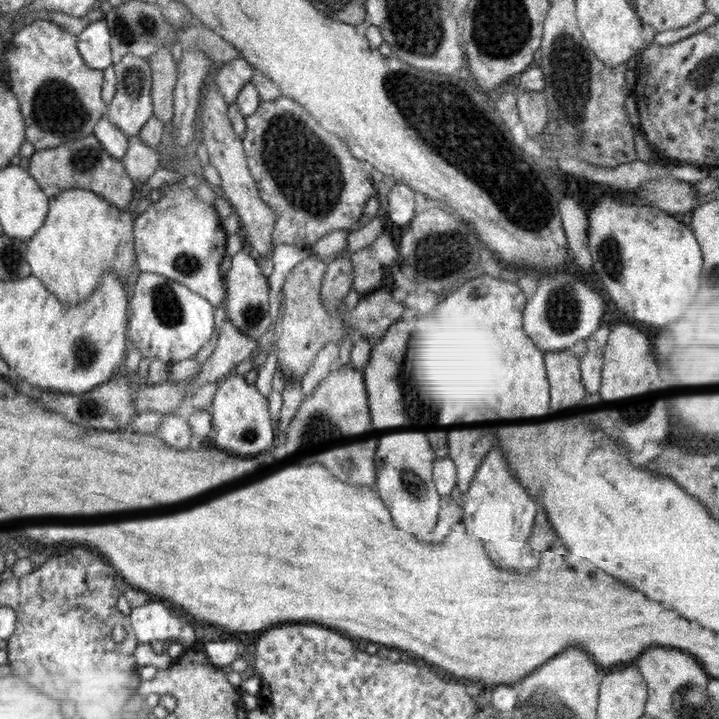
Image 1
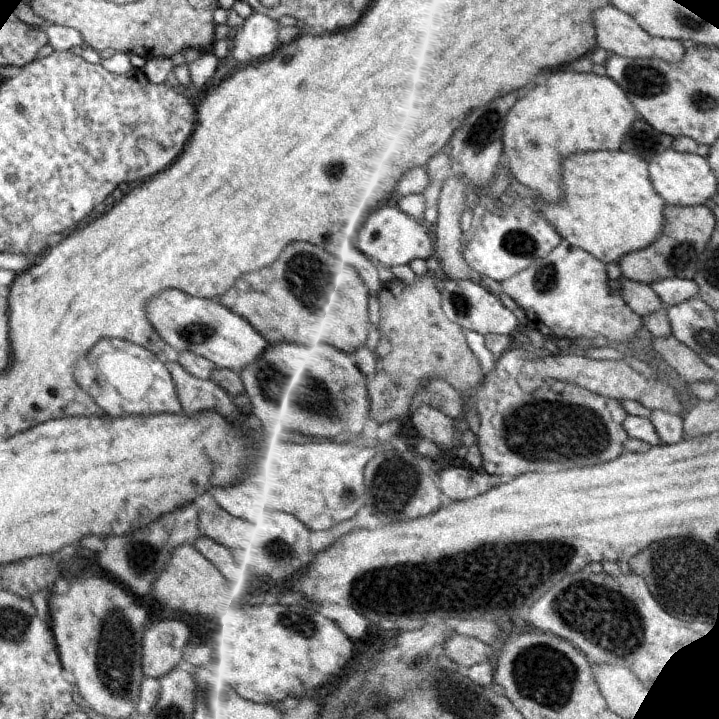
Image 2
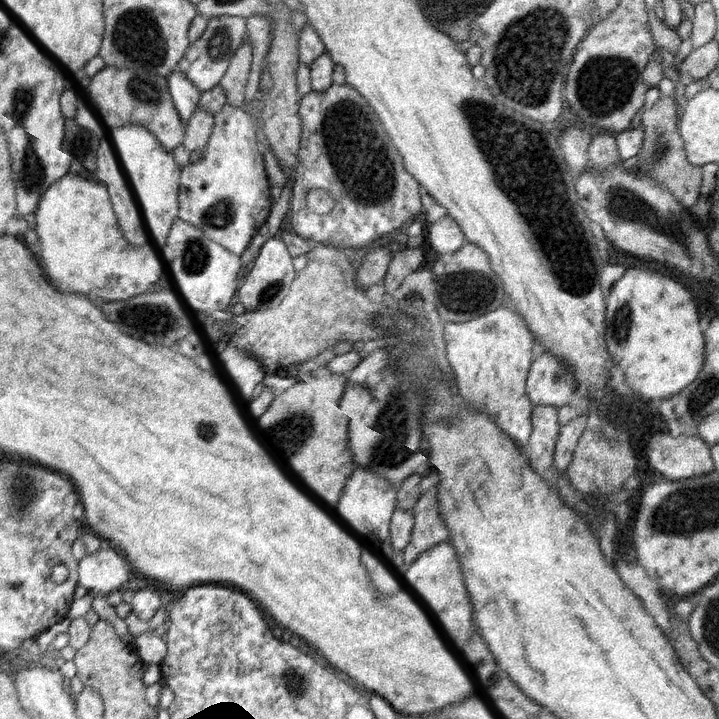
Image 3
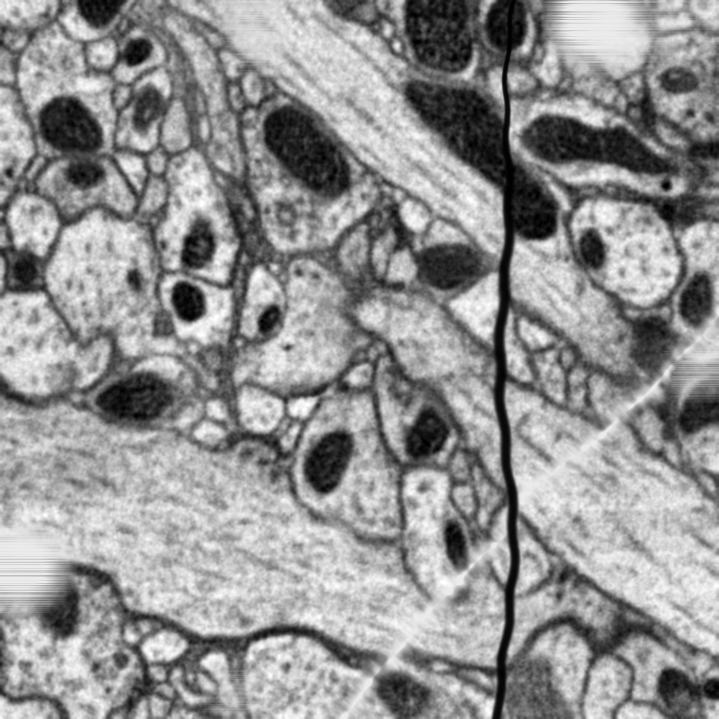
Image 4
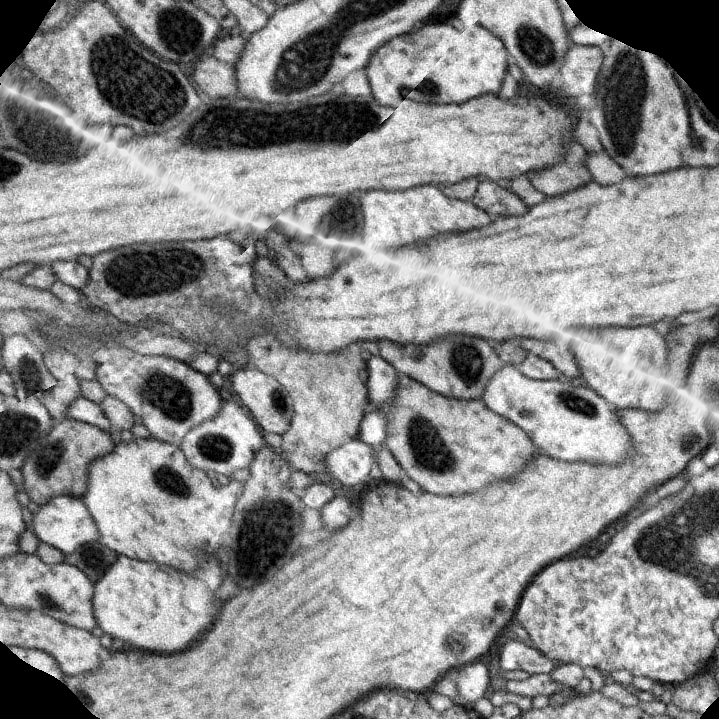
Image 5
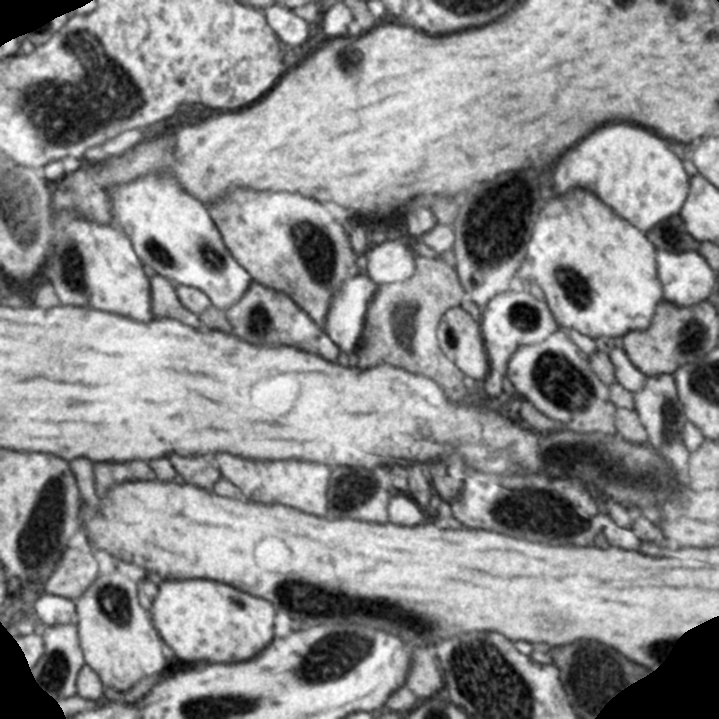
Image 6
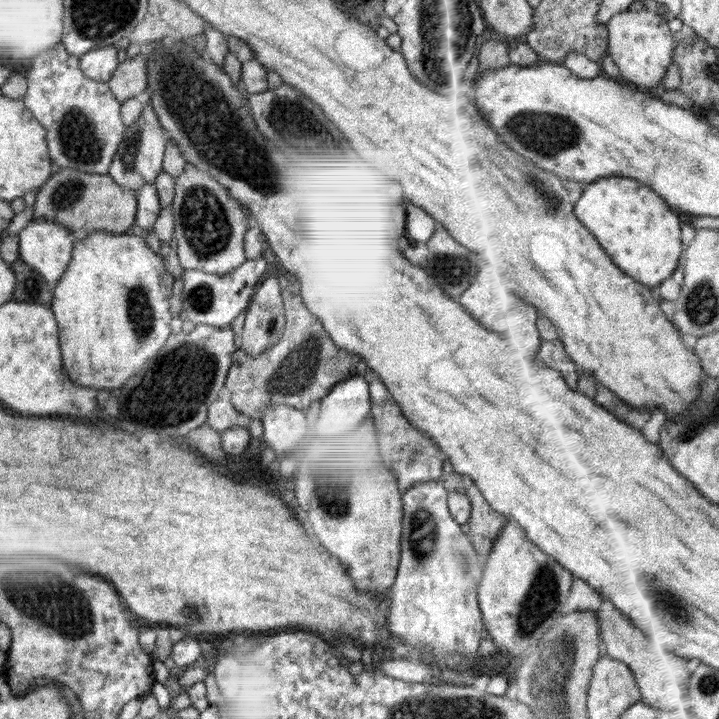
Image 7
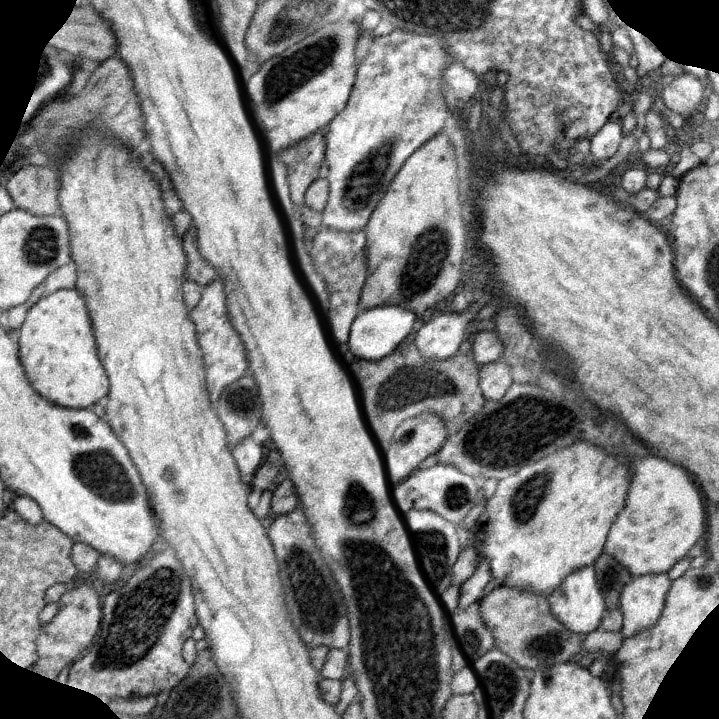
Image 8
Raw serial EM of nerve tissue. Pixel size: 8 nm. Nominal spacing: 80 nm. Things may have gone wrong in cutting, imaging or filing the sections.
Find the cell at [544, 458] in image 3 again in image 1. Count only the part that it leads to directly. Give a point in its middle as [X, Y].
[563, 370]

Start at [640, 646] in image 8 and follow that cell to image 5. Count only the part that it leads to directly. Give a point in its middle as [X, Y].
[76, 651]

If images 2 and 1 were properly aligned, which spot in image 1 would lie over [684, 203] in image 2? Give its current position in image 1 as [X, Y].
[40, 193]

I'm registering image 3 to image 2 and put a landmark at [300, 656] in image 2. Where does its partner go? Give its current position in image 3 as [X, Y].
[653, 313]

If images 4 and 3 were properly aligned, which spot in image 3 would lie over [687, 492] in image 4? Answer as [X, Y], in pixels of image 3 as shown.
[631, 602]

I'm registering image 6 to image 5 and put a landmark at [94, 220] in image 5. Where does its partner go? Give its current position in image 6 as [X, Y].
[581, 576]

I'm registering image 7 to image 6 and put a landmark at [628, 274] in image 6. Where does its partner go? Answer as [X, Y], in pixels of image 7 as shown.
[88, 275]

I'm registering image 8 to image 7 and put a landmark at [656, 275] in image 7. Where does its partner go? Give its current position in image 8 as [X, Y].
[65, 294]

